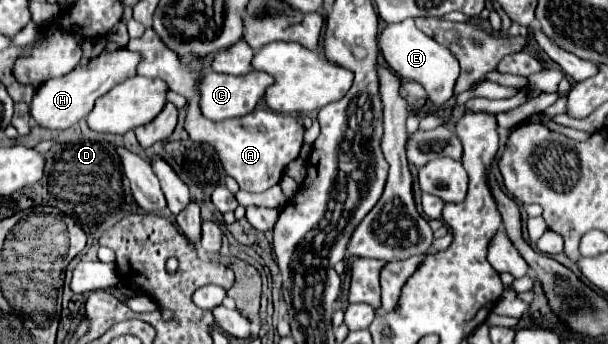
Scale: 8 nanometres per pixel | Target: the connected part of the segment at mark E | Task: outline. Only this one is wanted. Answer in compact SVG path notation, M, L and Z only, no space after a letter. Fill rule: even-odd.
M404 19L400 23L388 25L382 31L382 35L378 35L378 47L380 47L388 67L394 69L400 77L420 83L426 89L426 93L434 105L444 105L454 95L454 85L460 75L458 59L452 55L450 49L436 43L432 37L424 35L414 25L414 19Z

